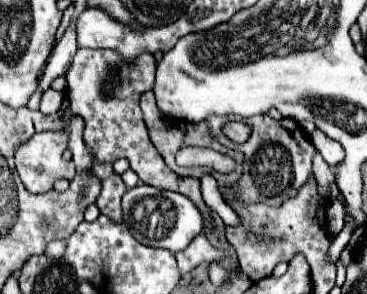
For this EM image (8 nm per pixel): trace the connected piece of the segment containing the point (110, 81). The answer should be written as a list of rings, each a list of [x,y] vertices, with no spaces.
[[[78,49],[74,63],[66,73],[70,107],[84,119],[84,143],[94,151],[92,155],[96,163],[114,163],[122,157],[128,159],[130,169],[140,177],[142,183],[192,197],[192,201],[196,201],[200,207],[204,221],[210,223],[212,215],[202,201],[200,181],[178,177],[174,171],[170,171],[148,137],[138,103],[140,95],[154,87],[154,71],[156,61],[150,53],[140,55],[134,63],[126,63],[112,49]]]

